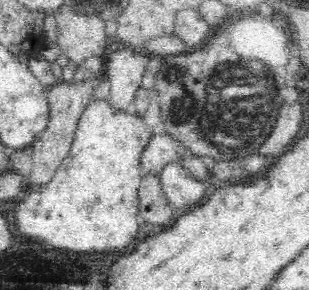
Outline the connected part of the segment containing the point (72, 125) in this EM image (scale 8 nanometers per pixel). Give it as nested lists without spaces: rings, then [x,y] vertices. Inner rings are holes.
[[[59,80],[49,88],[49,121],[46,128],[40,131],[31,143],[33,145],[32,150],[35,151],[35,155],[33,155],[35,165],[33,165],[33,171],[29,174],[29,181],[25,182],[25,187],[35,187],[35,185],[49,183],[55,171],[57,171],[57,167],[61,165],[61,161],[68,154],[79,121],[78,117],[89,106],[89,101],[93,99],[93,81],[81,81],[81,83],[62,83]],[[81,83],[85,83],[85,87]]]

